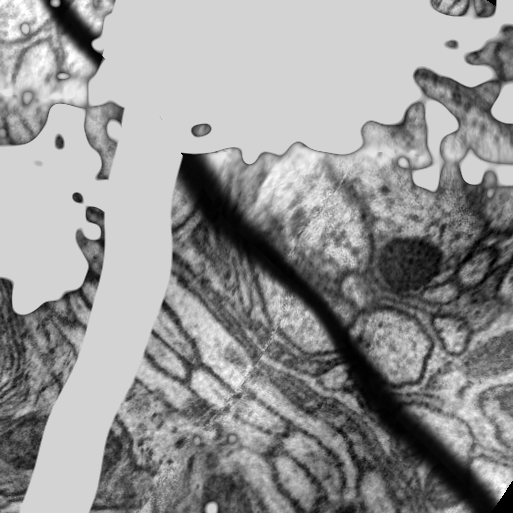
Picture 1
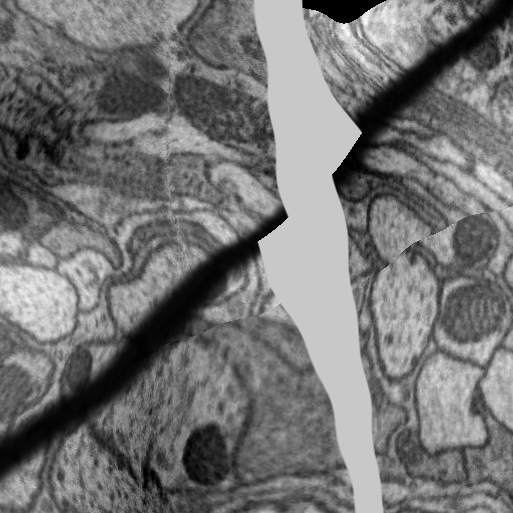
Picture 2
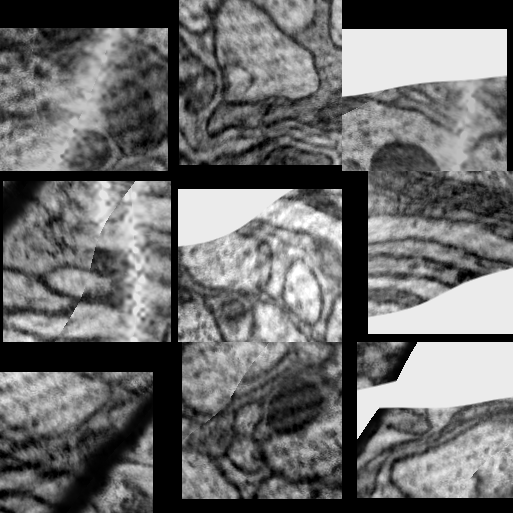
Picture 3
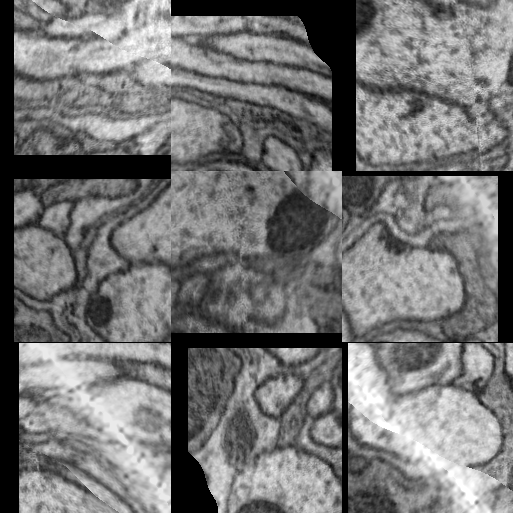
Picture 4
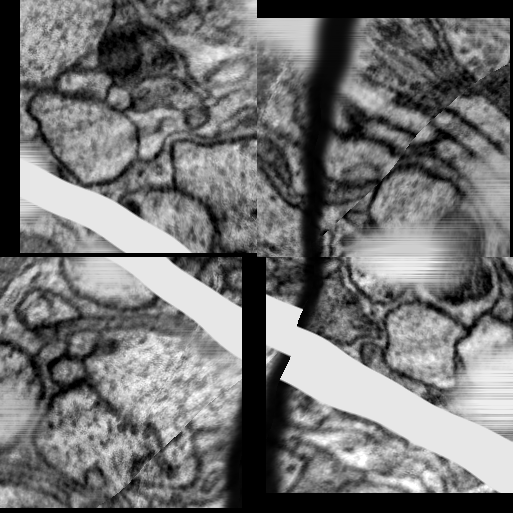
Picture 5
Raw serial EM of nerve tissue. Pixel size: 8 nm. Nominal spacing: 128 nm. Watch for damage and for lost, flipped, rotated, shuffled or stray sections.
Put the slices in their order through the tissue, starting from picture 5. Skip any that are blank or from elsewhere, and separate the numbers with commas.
5, 2, 4, 3, 1

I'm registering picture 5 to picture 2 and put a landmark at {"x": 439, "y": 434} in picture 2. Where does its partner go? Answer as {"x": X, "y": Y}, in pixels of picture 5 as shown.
{"x": 402, "y": 365}

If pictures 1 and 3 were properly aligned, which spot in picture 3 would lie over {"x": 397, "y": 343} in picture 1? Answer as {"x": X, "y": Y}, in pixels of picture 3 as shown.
{"x": 214, "y": 384}

